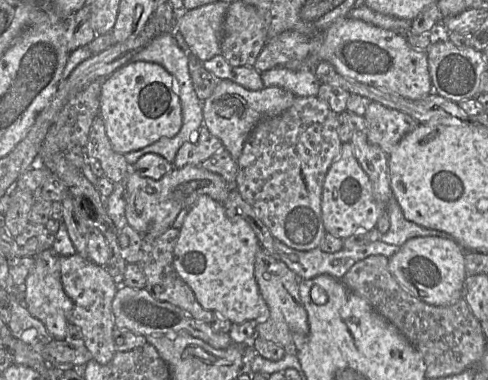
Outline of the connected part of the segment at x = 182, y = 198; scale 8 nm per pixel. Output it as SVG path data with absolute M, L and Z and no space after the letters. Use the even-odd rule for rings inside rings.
M128 164L128 182L126 188L124 188L127 222L141 235L159 236L172 227L181 210L192 206L199 196L209 195L217 202L223 203L232 189L237 188L231 187L222 176L210 172L199 165L185 165L182 168L174 168L161 179L154 180L140 176Z

